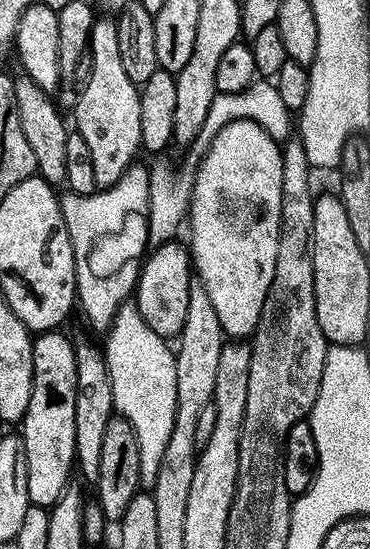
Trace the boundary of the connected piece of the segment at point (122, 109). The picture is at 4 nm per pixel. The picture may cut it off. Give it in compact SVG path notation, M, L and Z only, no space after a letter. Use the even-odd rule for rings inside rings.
M100 19L92 26L92 35L88 39L87 56L92 57L92 70L88 73L88 82L75 94L76 109L75 132L86 139L90 147L90 163L94 163L94 179L100 189L109 189L121 175L137 160L136 152L141 152L140 136L142 135L142 113L140 111L140 89L133 83L122 68L122 59L118 48L118 31L115 20Z

